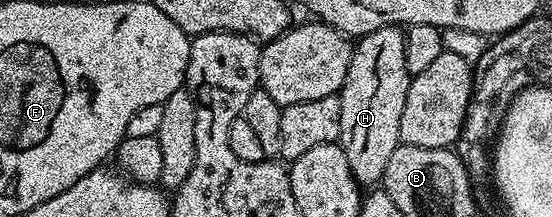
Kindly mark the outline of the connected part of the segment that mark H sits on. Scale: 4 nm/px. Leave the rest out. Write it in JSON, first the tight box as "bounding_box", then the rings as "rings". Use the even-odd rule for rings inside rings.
{"bounding_box":[338,26,411,187],"rings":[[[383,26],[381,29],[374,30],[373,33],[362,36],[352,50],[349,70],[338,94],[341,101],[339,144],[346,153],[346,160],[349,161],[349,167],[355,179],[365,187],[371,183],[378,184],[382,180],[385,166],[400,146],[401,114],[405,107],[405,97],[411,80],[405,63],[404,37],[404,30],[400,26]]]}

